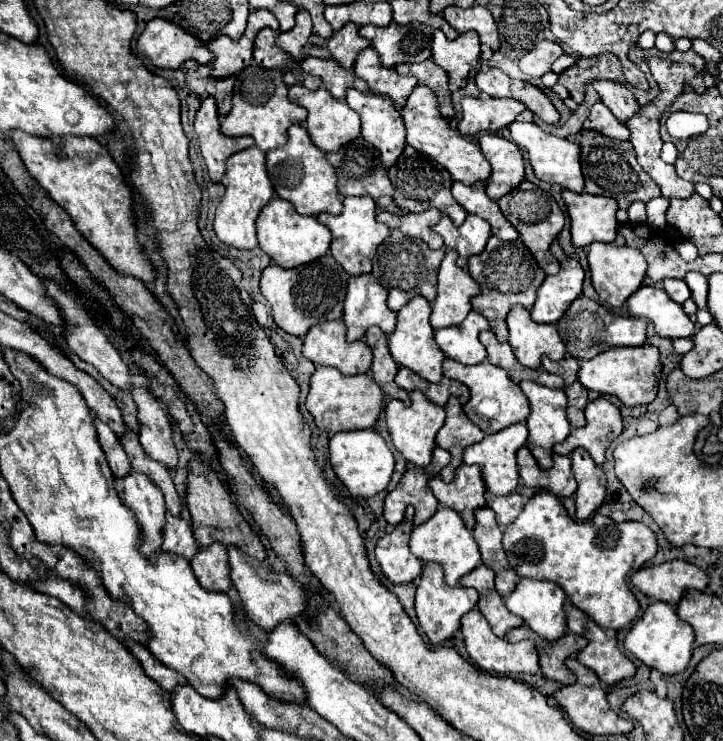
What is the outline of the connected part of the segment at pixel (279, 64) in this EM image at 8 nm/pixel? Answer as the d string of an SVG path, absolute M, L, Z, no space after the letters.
M262 28L256 36L256 44L254 44L254 60L262 66L268 68L280 68L284 72L292 70L292 58L288 54L284 54L278 46L276 46L276 32L270 28Z

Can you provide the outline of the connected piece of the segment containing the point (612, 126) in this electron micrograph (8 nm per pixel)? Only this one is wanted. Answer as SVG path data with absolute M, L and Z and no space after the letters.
M596 102L592 106L588 118L584 120L584 128L596 130L614 140L628 140L630 136L630 130L624 124L618 124L618 120L614 120L614 114L602 102Z

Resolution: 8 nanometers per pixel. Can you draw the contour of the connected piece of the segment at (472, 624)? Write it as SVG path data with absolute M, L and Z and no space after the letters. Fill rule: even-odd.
M478 608L470 610L468 614L462 616L462 634L464 634L464 644L466 650L472 658L472 662L490 672L490 674L518 674L518 672L528 672L528 674L540 674L540 664L538 664L538 652L532 640L522 640L518 644L510 644L506 638L498 638L492 628L488 626L486 618L482 616L482 612L478 612Z

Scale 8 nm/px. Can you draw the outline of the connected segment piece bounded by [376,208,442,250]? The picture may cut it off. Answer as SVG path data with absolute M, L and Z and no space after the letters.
M430 208L426 212L420 212L420 214L406 214L406 216L396 216L396 214L390 214L390 212L380 212L376 216L378 222L386 224L388 228L398 228L402 230L406 236L412 236L412 238L420 238L424 240L432 250L438 250L442 248L442 236L436 234L432 228L438 224L440 220L440 212L438 208Z

